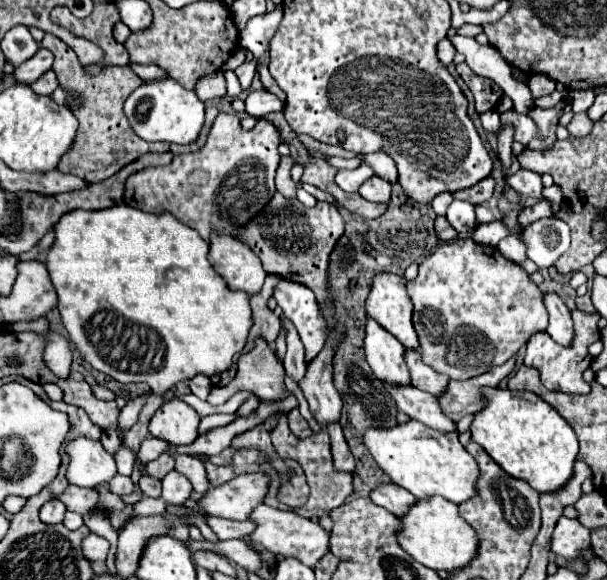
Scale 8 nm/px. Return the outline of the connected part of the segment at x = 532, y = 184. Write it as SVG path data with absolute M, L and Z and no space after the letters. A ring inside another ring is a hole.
M519 170L517 174L509 176L509 184L515 192L519 192L521 196L529 196L529 198L543 198L543 184L541 184L541 176L529 170Z

